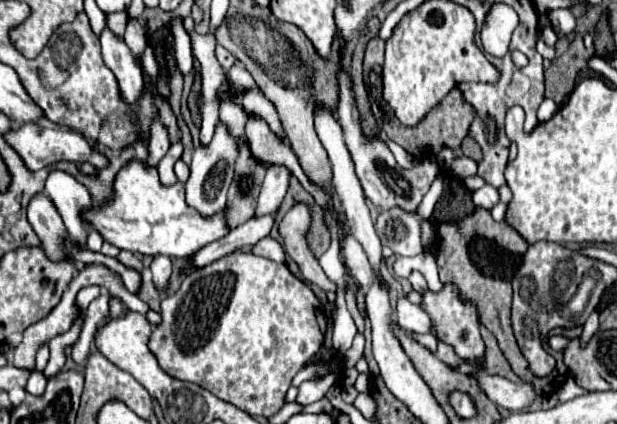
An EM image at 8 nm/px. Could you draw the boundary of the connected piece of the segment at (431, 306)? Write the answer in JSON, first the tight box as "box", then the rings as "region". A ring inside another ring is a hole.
{"box":[421,285,485,359],"region":[[[445,285],[445,289],[441,293],[431,293],[425,291],[423,293],[423,301],[421,301],[423,311],[429,313],[431,321],[433,321],[433,331],[439,339],[451,343],[457,351],[459,357],[465,359],[477,359],[485,355],[485,345],[483,339],[479,335],[479,323],[475,321],[475,311],[469,303],[461,303],[457,297],[457,289],[453,285]]]}

